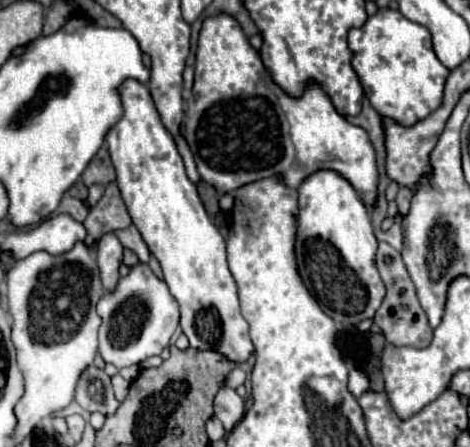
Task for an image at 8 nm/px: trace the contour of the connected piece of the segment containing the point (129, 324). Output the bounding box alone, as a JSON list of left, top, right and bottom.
[98,264,178,370]

